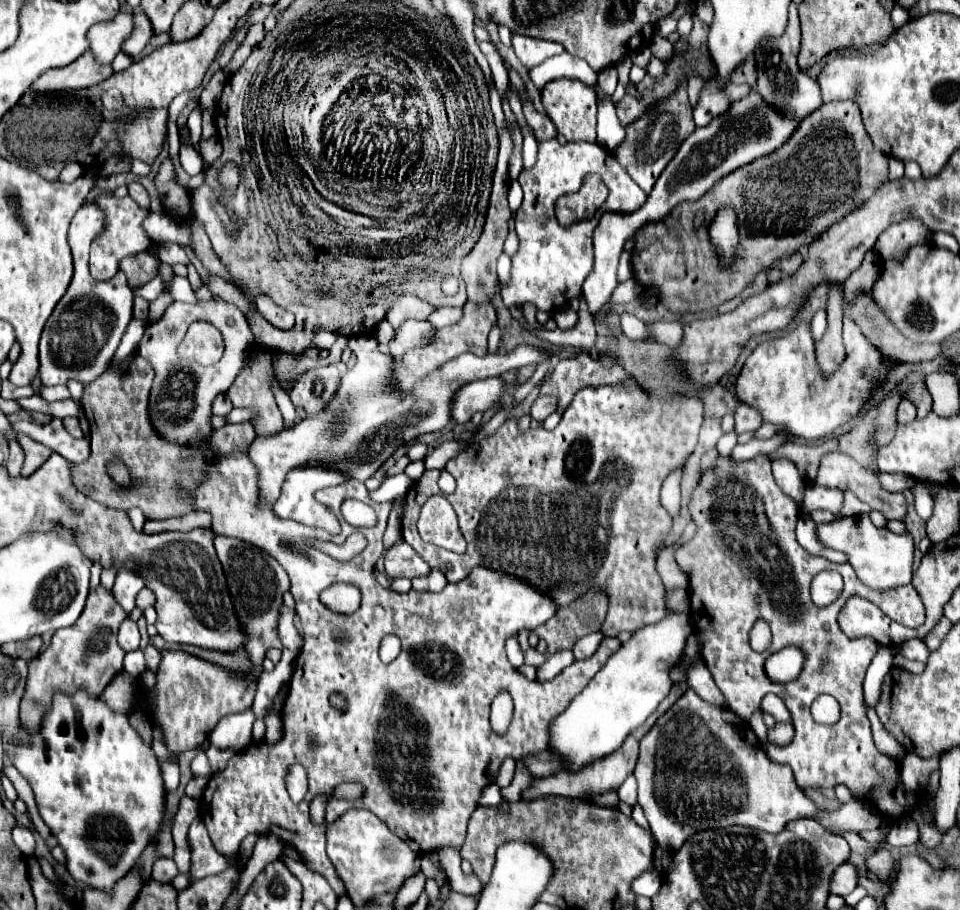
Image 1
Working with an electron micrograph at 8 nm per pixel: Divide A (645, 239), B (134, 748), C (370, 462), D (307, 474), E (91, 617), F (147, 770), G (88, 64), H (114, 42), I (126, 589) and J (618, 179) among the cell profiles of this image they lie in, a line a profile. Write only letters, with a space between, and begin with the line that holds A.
A
B F
C
D
E
G
H
I
J

